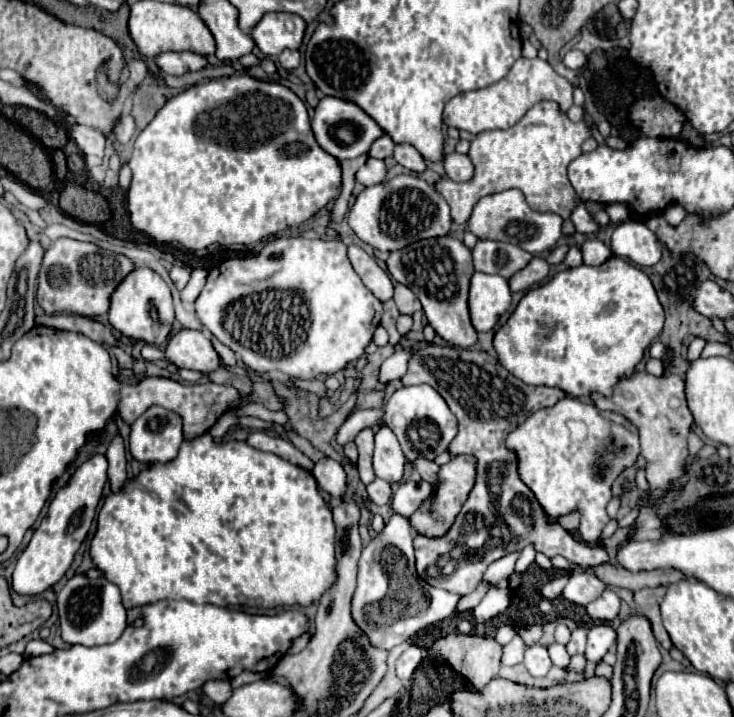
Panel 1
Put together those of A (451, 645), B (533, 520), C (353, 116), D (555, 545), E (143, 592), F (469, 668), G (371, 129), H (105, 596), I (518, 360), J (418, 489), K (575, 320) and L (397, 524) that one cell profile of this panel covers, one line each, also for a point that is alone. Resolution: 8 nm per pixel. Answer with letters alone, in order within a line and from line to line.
A F
B D
C G
E
H
I K
J
L

